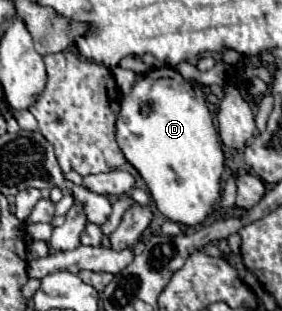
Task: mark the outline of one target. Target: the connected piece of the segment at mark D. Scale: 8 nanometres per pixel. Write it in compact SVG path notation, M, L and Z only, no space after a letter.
M171 67L151 69L137 77L131 95L121 101L117 143L127 161L145 179L157 209L167 219L195 227L213 213L221 197L225 155L199 85L185 81Z

